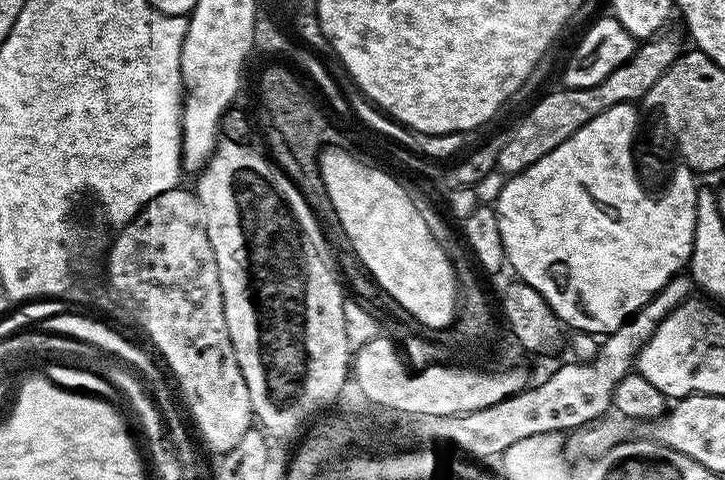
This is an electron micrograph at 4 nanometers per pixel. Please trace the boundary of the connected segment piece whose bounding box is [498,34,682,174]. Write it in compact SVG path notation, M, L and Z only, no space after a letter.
M657 34L651 40L643 41L637 47L636 53L622 66L618 66L618 70L614 70L614 74L610 74L610 78L602 78L602 82L598 82L598 86L589 88L560 86L557 87L557 92L546 93L517 122L516 128L511 129L510 142L502 147L498 163L499 170L505 174L515 174L526 170L534 162L538 162L538 158L546 158L546 154L550 154L550 150L558 150L558 146L562 146L562 142L566 142L566 138L570 138L570 134L582 130L582 126L586 126L586 122L598 118L598 114L606 114L606 110L610 110L610 106L635 105L636 100L643 101L648 97L650 90L654 90L654 82L658 82L658 78L662 78L662 74L666 74L668 67L676 61L682 51L681 45L676 45L674 37L664 35Z

